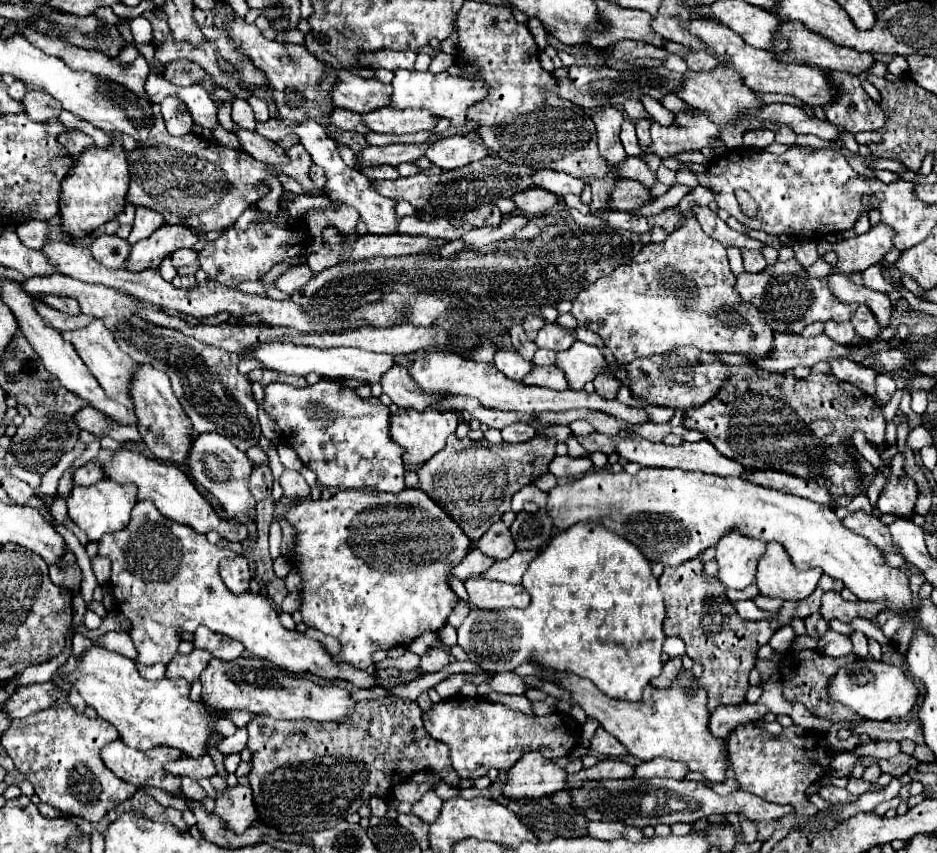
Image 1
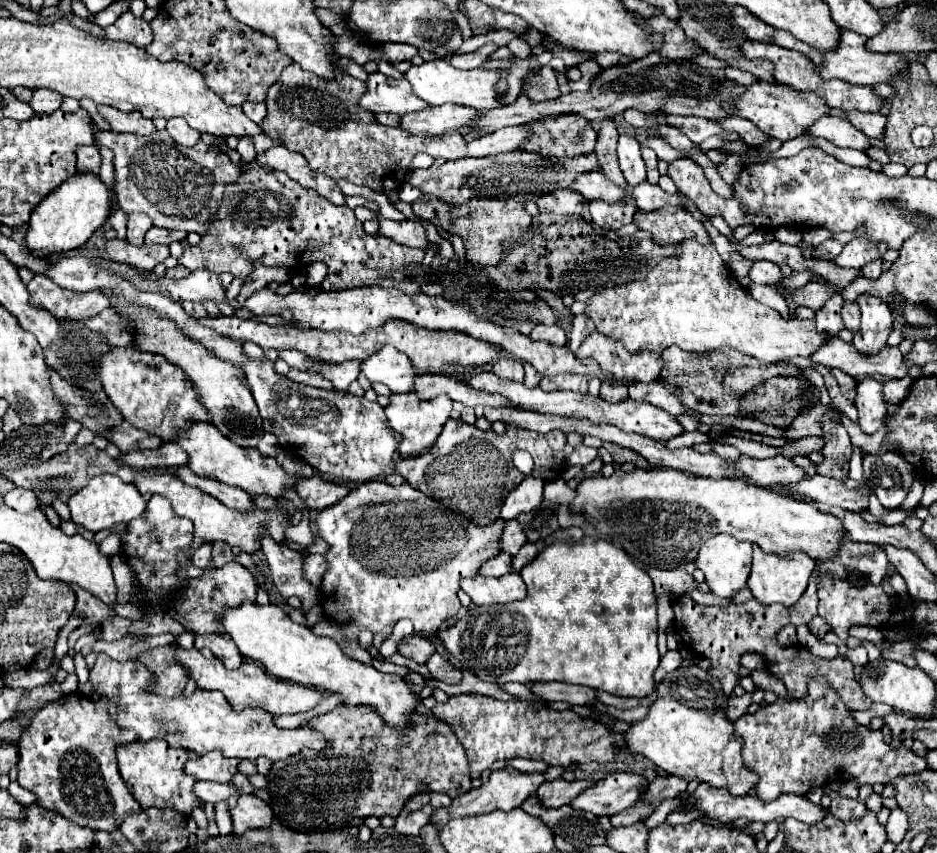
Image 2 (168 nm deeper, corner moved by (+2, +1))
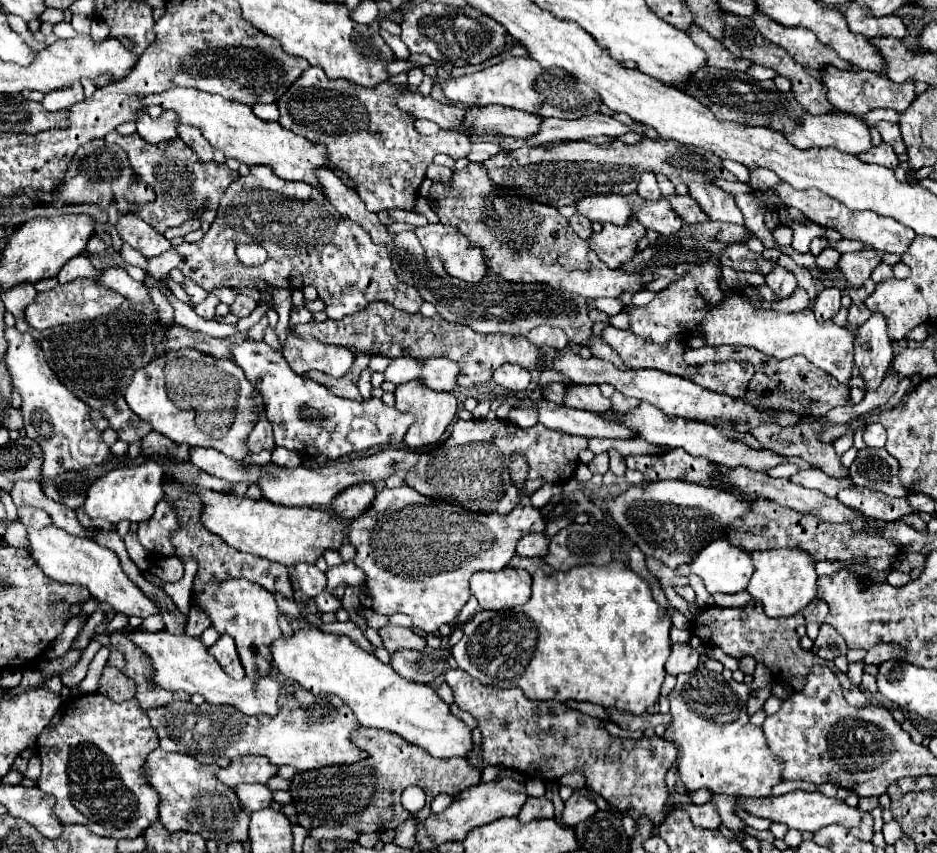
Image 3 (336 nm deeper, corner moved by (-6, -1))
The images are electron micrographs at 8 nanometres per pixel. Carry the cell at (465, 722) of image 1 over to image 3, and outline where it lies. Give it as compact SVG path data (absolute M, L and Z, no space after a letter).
M449 669L445 681L451 685L459 709L477 719L483 735L483 765L503 765L543 781L557 781L571 771L585 773L587 785L623 815L635 821L647 817L653 827L661 825L669 799L665 775L677 755L673 743L661 737L641 737L639 747L633 739L611 735L601 719L567 709L559 701L531 701L521 689L485 687L461 669Z

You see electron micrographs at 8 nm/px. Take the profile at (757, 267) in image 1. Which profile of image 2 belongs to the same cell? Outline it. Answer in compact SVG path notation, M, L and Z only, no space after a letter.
M755 261L755 265L749 271L749 277L755 283L773 285L773 283L779 283L783 279L783 273L781 273L779 265L775 265L771 261Z

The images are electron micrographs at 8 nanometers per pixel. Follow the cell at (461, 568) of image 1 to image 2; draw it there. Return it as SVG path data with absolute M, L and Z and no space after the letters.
M499 553L495 559L487 561L483 567L481 567L481 575L489 575L489 577L501 577L505 573L511 573L513 571L513 557L511 555L505 555L505 553Z

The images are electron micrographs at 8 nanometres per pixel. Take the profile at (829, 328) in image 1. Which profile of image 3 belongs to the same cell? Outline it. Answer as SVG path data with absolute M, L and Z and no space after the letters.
M833 287L833 289L823 289L823 291L817 295L817 301L815 301L813 311L815 311L817 321L823 323L823 321L833 319L833 317L837 315L839 307L841 307L841 291Z

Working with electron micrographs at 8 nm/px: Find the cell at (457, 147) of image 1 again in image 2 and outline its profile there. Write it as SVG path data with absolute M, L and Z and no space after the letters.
M505 127L497 129L481 139L469 141L467 151L471 157L483 157L483 155L497 155L503 151L515 151L519 149L529 137L533 135L531 127Z

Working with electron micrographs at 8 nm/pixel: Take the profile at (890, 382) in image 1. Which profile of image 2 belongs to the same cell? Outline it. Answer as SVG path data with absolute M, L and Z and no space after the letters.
M865 377L857 385L855 407L859 409L859 427L863 433L873 435L887 413L887 403L881 397L881 383L873 377Z

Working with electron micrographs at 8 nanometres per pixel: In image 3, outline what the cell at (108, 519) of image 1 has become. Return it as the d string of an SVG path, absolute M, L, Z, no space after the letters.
M147 461L147 463L143 463L139 467L131 467L131 469L109 471L107 475L99 477L89 487L87 501L85 501L85 513L91 519L105 519L105 521L109 521L113 525L117 525L123 519L133 521L133 523L147 521L153 515L155 505L163 499L161 477L163 477L163 471L153 461Z

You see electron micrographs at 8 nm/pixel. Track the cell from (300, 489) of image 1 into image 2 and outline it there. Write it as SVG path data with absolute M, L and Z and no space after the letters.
M309 477L301 479L297 483L297 493L305 501L305 505L313 511L323 511L325 507L331 507L333 503L339 503L347 493L351 491L349 485L343 483L331 483L321 477Z

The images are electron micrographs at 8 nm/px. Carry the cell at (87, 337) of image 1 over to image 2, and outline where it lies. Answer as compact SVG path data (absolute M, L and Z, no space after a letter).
M119 347L101 359L101 383L111 403L121 415L137 429L159 435L161 439L173 439L177 431L185 431L189 423L205 421L213 423L201 407L189 377L177 367L165 361L163 355L137 351L135 347Z

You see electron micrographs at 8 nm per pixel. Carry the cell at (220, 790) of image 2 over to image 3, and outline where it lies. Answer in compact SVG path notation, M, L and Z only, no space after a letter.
M237 785L233 787L239 805L245 813L253 813L257 809L265 809L271 803L271 789L267 789L265 785Z

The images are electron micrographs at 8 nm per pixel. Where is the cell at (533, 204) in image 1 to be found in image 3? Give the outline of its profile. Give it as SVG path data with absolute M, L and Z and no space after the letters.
M595 195L595 197L585 197L581 201L575 203L577 213L587 217L589 221L611 221L615 225L625 225L625 221L629 221L633 217L629 203L625 201L625 197L617 197L617 195Z

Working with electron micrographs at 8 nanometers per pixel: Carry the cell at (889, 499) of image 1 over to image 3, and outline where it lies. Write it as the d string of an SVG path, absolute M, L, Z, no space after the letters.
M861 449L851 463L855 485L881 491L889 497L907 497L909 489L899 479L899 463L885 449Z

